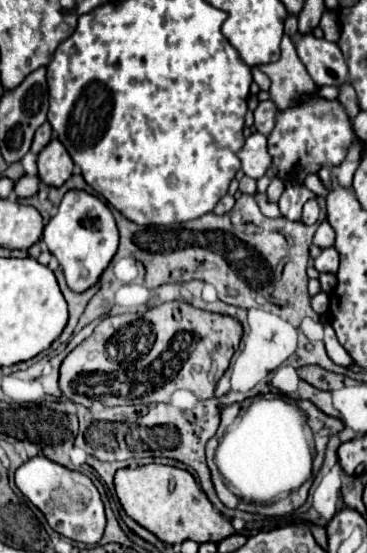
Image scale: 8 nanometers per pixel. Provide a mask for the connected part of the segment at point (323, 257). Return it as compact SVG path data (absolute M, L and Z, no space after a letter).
M333 247L323 249L321 255L315 259L315 269L319 273L337 273L337 269L339 269L339 253Z

